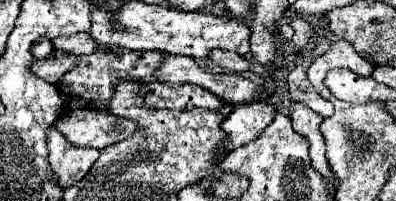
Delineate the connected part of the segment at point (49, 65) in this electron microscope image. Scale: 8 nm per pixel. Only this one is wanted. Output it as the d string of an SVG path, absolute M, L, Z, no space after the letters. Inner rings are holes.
M66 55L62 59L42 59L34 63L34 73L54 85L58 85L60 77L70 71L76 65L76 57L74 55Z

